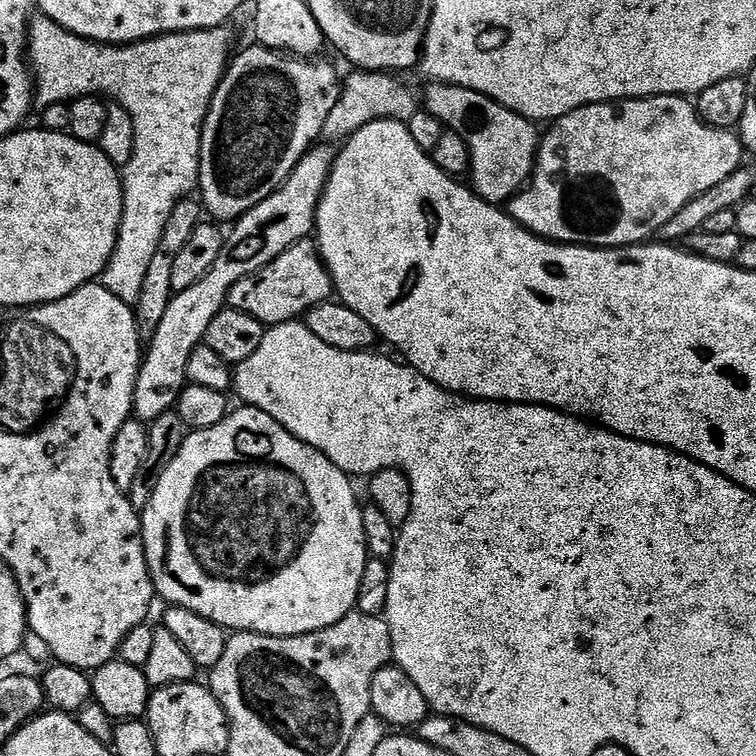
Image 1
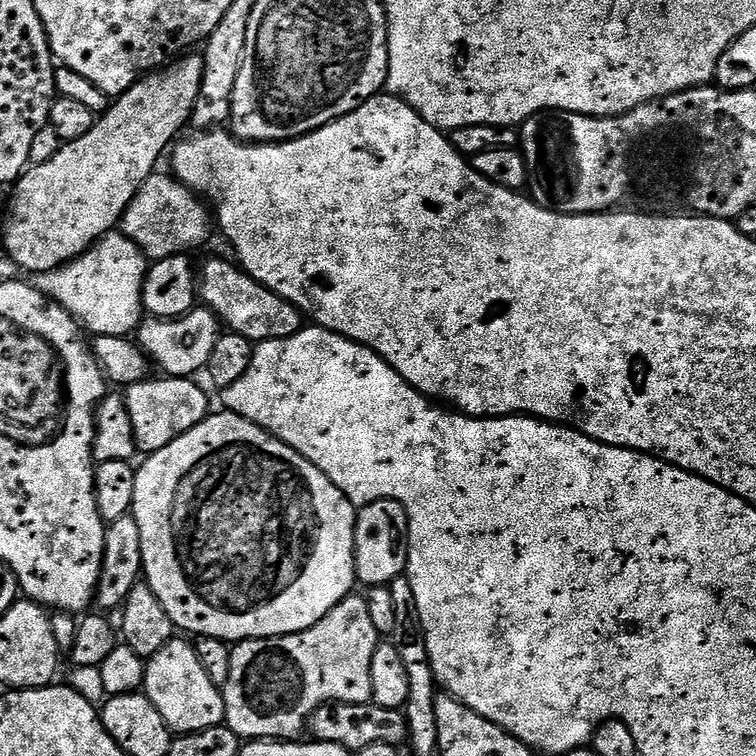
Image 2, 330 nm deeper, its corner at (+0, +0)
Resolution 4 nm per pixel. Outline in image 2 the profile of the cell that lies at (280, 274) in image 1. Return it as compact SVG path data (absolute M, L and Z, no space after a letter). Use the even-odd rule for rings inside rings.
M193 306L185 316L175 316L173 320L145 315L134 333L134 340L151 363L164 371L161 373L165 377L192 378L197 375L195 372L203 373L207 369L214 342L221 334L220 317L215 316L207 306Z

